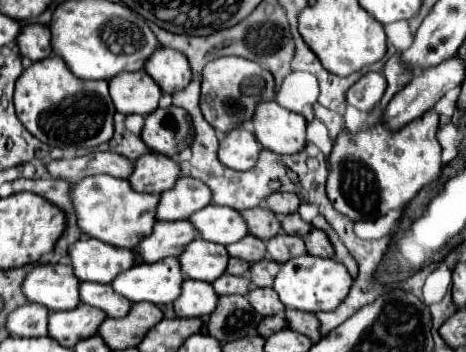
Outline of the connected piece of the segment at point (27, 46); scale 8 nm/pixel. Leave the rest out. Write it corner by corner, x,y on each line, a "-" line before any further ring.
29,23
23,25
23,33
17,41
21,55
29,57
31,61
41,61
51,55
51,31
47,25

